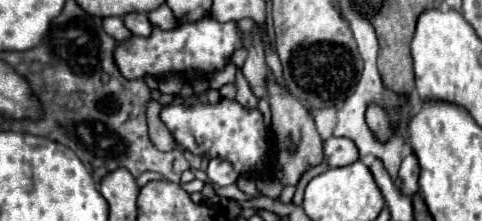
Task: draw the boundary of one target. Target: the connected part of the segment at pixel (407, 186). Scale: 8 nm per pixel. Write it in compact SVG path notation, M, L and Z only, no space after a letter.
M408 154L402 160L402 168L400 168L400 178L402 178L402 192L412 196L418 190L418 176L420 176L420 166L418 166L418 158L416 154Z

